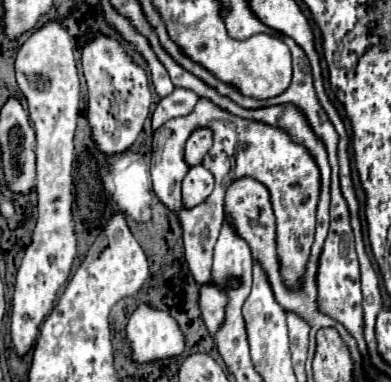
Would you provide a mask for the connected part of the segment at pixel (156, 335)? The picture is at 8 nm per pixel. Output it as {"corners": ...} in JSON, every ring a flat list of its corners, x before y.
{"corners":[[139,305,127,323,133,361,147,363,153,359,177,357,185,351,185,339,175,319,149,305]]}

